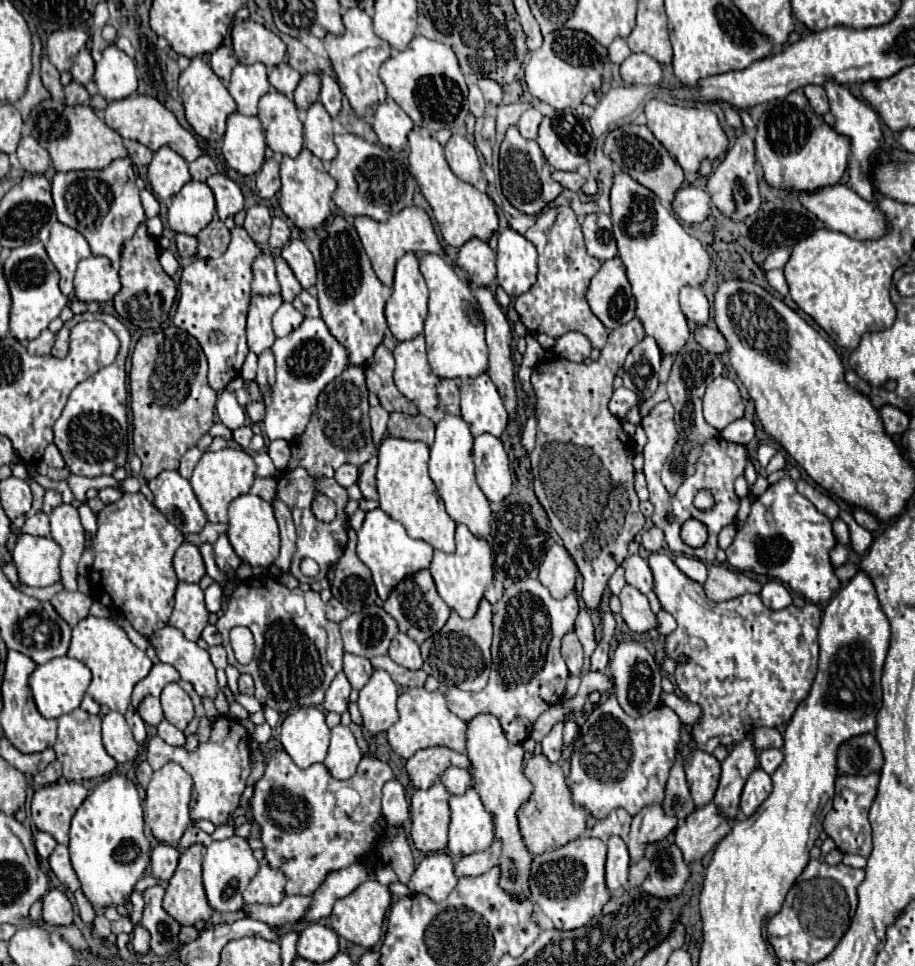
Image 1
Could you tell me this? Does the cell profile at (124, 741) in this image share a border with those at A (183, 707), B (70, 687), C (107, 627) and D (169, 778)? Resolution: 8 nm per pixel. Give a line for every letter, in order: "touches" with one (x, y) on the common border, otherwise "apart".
A: apart
B: apart
C: touches (118, 711)
D: apart

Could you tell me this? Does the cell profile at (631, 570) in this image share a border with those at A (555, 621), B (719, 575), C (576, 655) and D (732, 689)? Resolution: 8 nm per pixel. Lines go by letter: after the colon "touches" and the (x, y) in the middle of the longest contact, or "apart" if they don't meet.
A: apart
B: apart
C: apart
D: touches (651, 572)

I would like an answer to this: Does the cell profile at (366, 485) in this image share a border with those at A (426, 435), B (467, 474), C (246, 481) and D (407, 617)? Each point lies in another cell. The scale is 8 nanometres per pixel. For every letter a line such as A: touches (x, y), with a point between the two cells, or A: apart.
A: apart
B: apart
C: apart
D: apart

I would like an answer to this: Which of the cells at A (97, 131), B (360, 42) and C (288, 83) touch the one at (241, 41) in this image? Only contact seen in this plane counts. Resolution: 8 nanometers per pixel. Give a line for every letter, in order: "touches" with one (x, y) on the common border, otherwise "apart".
A: apart
B: apart
C: touches (277, 64)

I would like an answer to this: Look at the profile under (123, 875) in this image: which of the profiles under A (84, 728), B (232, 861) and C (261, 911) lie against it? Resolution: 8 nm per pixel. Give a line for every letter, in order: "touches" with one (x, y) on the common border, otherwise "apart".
A: touches (107, 775)
B: apart
C: apart

